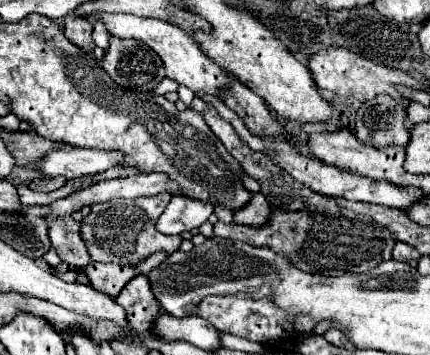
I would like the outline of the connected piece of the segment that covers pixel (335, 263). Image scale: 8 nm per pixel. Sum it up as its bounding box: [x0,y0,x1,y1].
[188,96,396,276]

